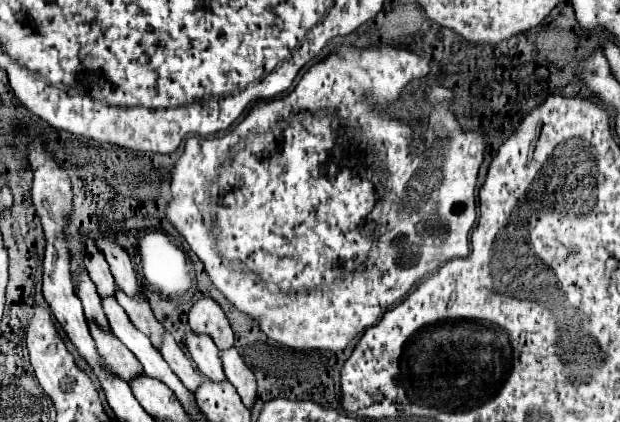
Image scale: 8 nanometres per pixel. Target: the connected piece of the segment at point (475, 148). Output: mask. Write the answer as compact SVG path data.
M339 46L325 60L313 64L301 76L299 84L291 94L255 106L253 112L227 136L223 138L193 136L187 140L185 152L173 168L171 178L173 200L167 206L167 218L177 228L177 232L187 240L187 244L199 256L199 260L205 264L205 270L215 288L219 288L237 310L257 318L267 338L297 350L333 350L333 352L343 350L345 346L349 346L353 338L361 336L369 326L375 326L393 304L403 300L419 280L435 272L441 266L441 262L445 264L451 258L467 258L467 254L470 254L469 236L477 220L477 203L473 192L476 188L479 166L483 162L485 144L477 132L463 132L461 126L457 124L455 116L449 110L449 100L453 98L453 92L441 84L427 86L427 100L437 102L439 106L429 114L421 130L419 138L421 148L417 152L411 150L413 130L405 122L391 120L371 112L375 104L389 104L397 100L397 96L407 88L407 84L421 82L427 78L427 74L429 60L419 58L415 52L409 52L405 48L373 46L359 50Z

